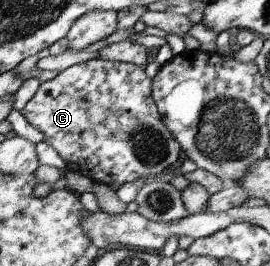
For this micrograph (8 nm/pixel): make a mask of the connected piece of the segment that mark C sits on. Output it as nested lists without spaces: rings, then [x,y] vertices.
[[[94,58],[83,63],[78,63],[64,70],[61,70],[54,78],[41,82],[34,95],[26,102],[25,106],[19,110],[24,120],[40,131],[44,142],[56,150],[56,154],[62,158],[67,165],[67,168],[74,168],[80,174],[88,177],[93,183],[102,183],[108,185],[113,191],[116,191],[121,184],[125,182],[134,182],[138,178],[156,174],[162,170],[174,168],[181,161],[181,148],[174,140],[174,137],[168,132],[166,126],[159,117],[154,99],[151,97],[151,79],[146,77],[144,73],[145,65],[136,66],[123,62],[103,61],[102,59]]]

